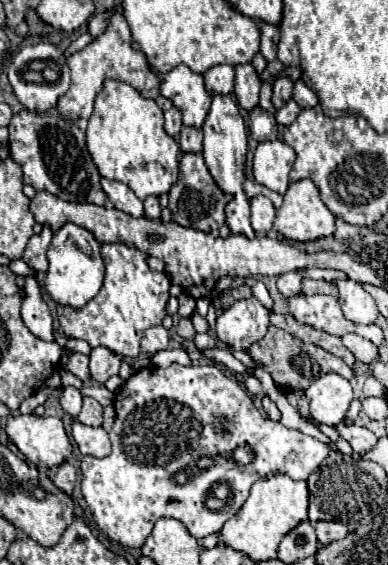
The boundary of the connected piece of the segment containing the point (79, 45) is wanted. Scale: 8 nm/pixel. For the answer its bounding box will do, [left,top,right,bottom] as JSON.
[64,33,94,57]

